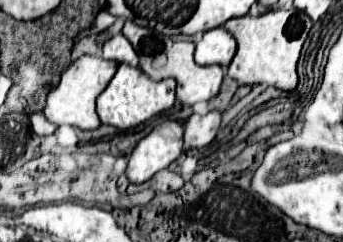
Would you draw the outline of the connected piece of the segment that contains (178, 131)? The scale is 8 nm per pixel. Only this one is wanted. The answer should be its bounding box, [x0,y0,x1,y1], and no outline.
[126,121,184,183]

